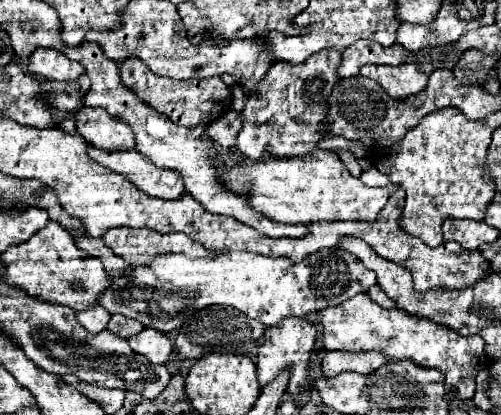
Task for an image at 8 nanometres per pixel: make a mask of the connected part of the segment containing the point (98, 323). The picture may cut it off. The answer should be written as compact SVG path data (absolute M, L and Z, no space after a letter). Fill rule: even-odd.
M92 306L92 310L82 310L82 312L76 312L76 318L80 320L80 324L92 332L92 334L98 334L106 328L108 320L110 320L110 312L104 310L102 306Z

